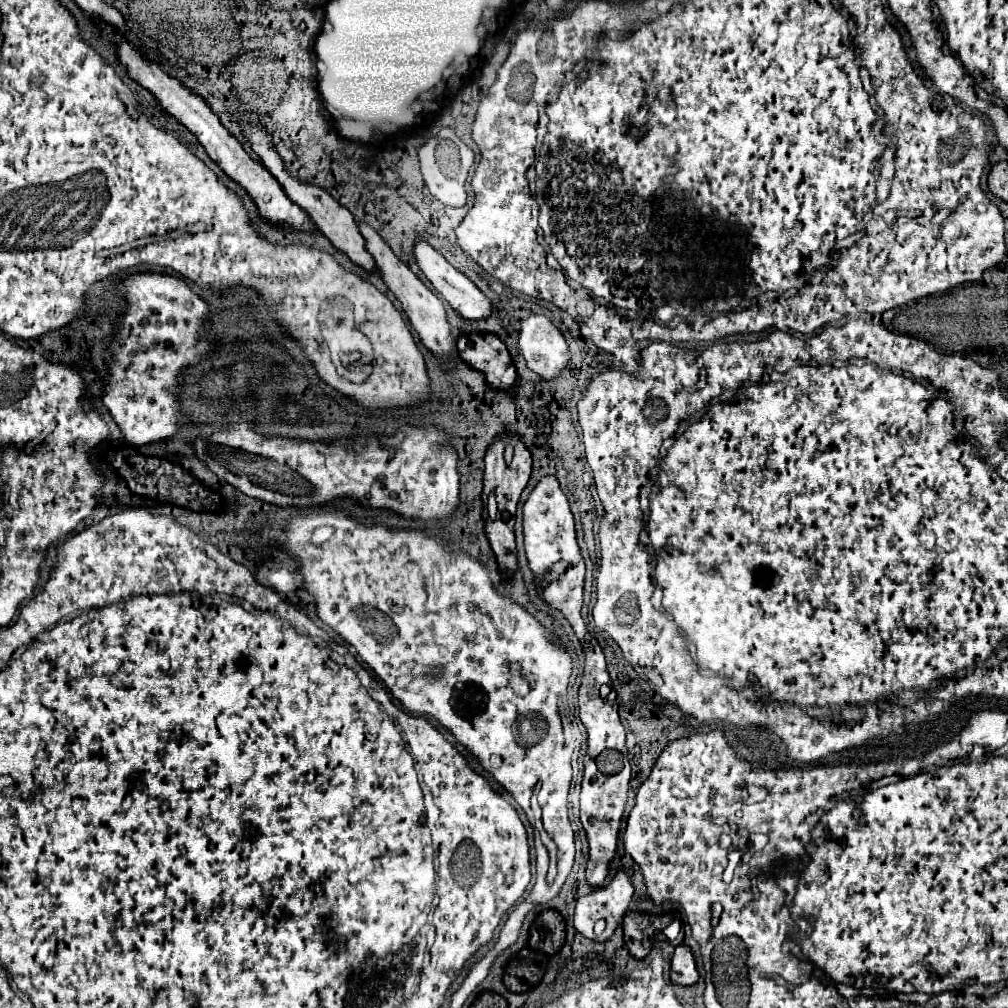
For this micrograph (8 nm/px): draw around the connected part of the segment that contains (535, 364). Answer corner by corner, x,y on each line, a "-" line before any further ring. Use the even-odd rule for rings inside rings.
530,315
522,321
520,335
520,351
526,365
544,379
560,375
560,371
568,365
570,351
566,339
548,317

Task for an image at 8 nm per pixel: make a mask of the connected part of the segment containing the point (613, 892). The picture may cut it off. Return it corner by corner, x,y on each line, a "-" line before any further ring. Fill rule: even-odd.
618,871
616,877
606,887
594,889
592,893
576,901
576,913
574,913
576,931
580,931
588,939
606,941
614,933
624,913
628,911
632,893
634,889
630,885
628,875
624,871
-
598,919
606,921
606,929
602,935
594,933
594,923

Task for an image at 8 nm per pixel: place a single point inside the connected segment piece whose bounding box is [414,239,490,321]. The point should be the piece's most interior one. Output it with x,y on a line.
457,289

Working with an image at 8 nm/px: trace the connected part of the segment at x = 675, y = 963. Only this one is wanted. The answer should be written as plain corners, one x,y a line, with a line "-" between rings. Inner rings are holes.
678,945
672,957
672,981
678,985
694,985
698,981
698,969
690,947

